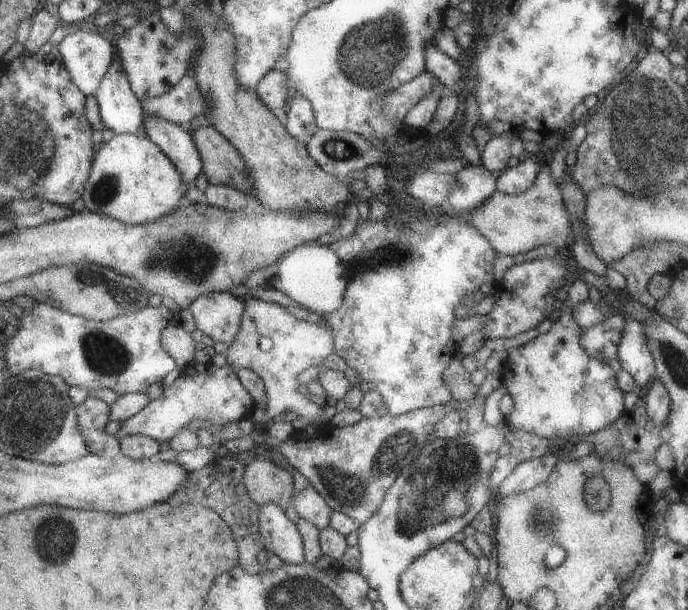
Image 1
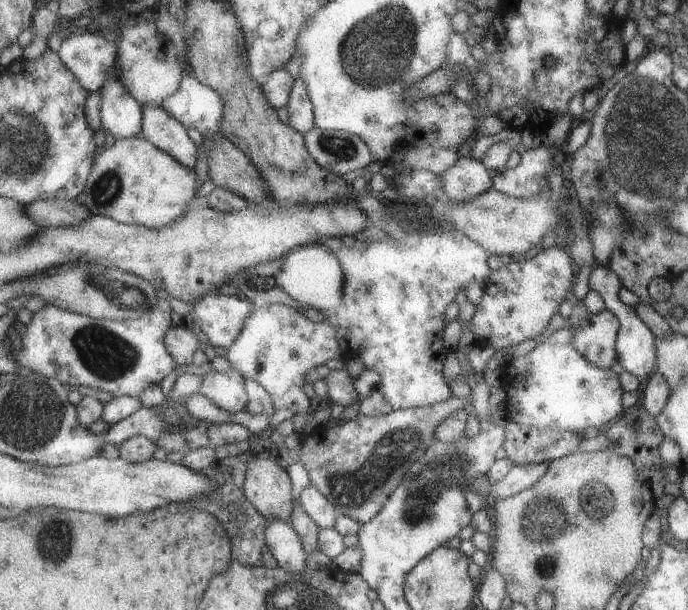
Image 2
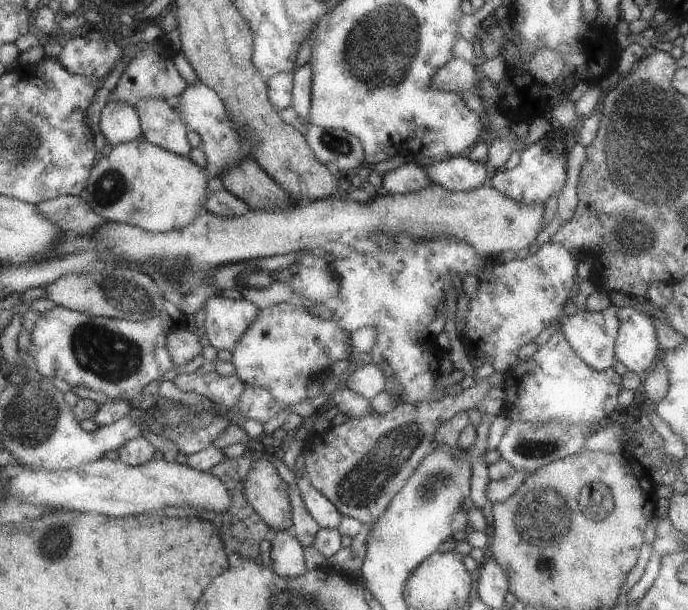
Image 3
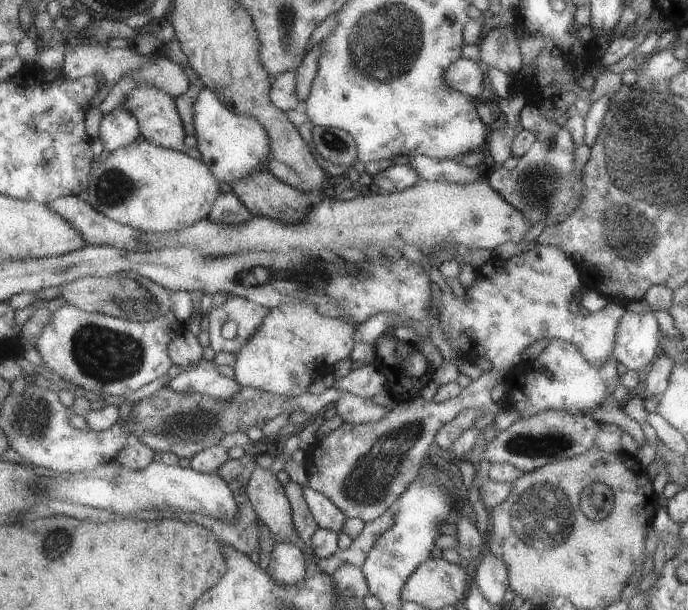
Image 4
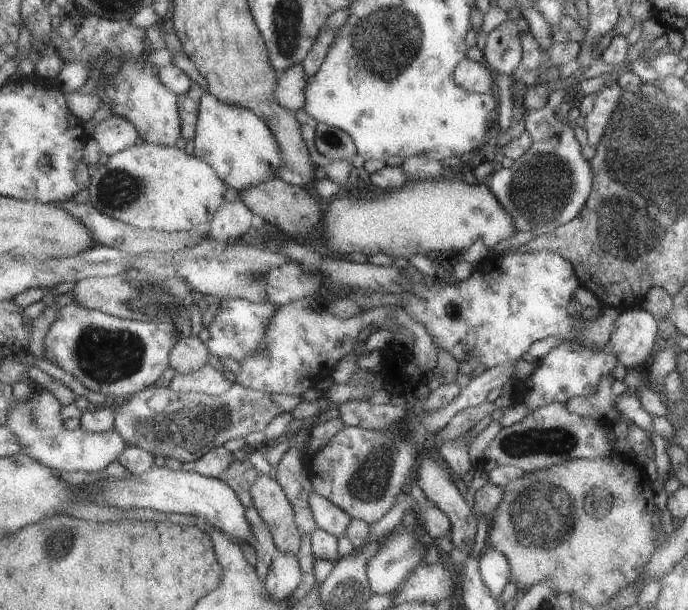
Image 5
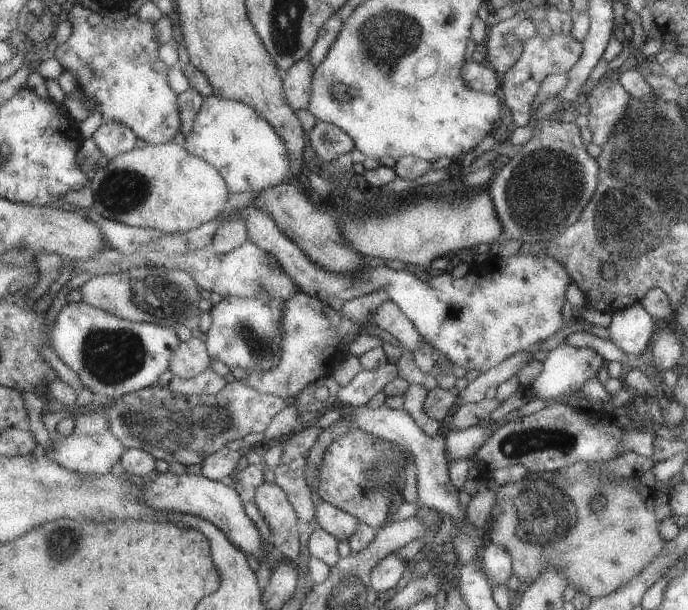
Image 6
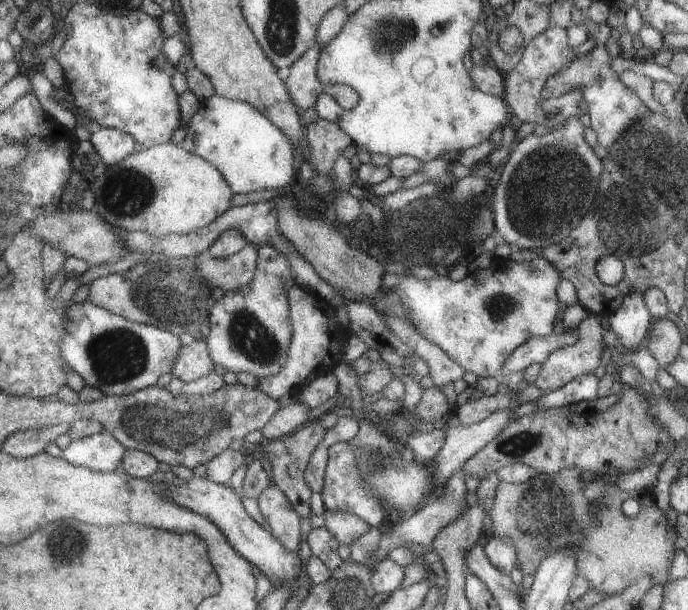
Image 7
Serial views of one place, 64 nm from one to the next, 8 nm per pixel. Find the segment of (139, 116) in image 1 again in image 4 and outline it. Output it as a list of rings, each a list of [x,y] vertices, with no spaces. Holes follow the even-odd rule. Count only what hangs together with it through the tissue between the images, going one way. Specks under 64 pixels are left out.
[[[121,104],[103,116],[101,140],[105,142],[105,148],[109,152],[121,150],[121,146],[137,142],[139,136],[143,136],[141,124],[137,122],[137,116],[127,104]]]

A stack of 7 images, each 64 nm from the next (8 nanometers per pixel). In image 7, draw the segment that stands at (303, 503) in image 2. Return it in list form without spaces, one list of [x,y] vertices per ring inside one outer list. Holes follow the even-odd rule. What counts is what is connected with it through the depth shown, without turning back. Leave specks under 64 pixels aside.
[[[327,506],[323,508],[321,516],[323,516],[323,522],[325,522],[325,528],[333,536],[337,536],[337,540],[341,544],[347,544],[347,546],[351,546],[353,540],[357,540],[363,532],[367,532],[371,528],[365,520],[361,520],[353,514],[347,514],[347,512],[327,508]]]

